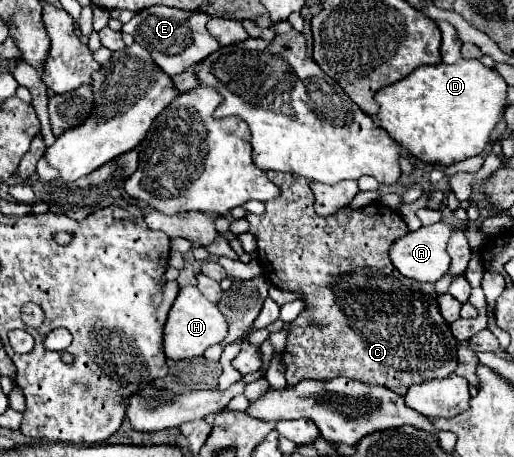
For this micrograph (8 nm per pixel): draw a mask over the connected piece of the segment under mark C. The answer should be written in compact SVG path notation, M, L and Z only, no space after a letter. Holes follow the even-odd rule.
M268 170L266 176L280 188L280 196L266 202L266 212L262 216L246 216L250 222L248 232L256 236L258 258L266 278L280 290L300 292L306 304L300 316L290 324L288 344L282 354L287 386L295 386L303 379L330 380L344 376L366 384L386 386L404 396L412 384L450 376L458 364L458 340L440 314L434 284L402 276L388 256L392 242L408 234L408 226L398 212L374 202L360 210L342 208L334 216L318 216L312 206L314 196L306 178L274 170ZM312 318L316 326L308 326Z

